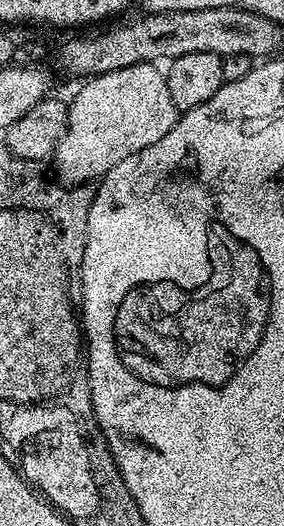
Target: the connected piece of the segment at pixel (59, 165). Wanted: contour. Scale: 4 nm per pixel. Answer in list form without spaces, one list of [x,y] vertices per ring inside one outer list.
[[[143,62],[142,64],[134,64],[130,68],[118,68],[114,72],[106,72],[105,74],[97,74],[85,81],[84,86],[77,92],[73,98],[70,98],[68,102],[68,127],[66,132],[58,140],[56,145],[56,153],[54,155],[54,163],[56,162],[56,174],[55,177],[59,179],[63,185],[71,188],[79,186],[81,184],[91,183],[91,178],[95,180],[103,179],[105,174],[109,174],[114,167],[126,160],[126,156],[134,156],[138,152],[142,152],[142,148],[150,148],[150,144],[158,144],[158,140],[162,140],[162,136],[166,136],[166,132],[170,132],[170,128],[174,128],[178,117],[178,111],[174,100],[170,100],[170,88],[168,87],[168,80],[165,71],[161,69],[155,62]]]

